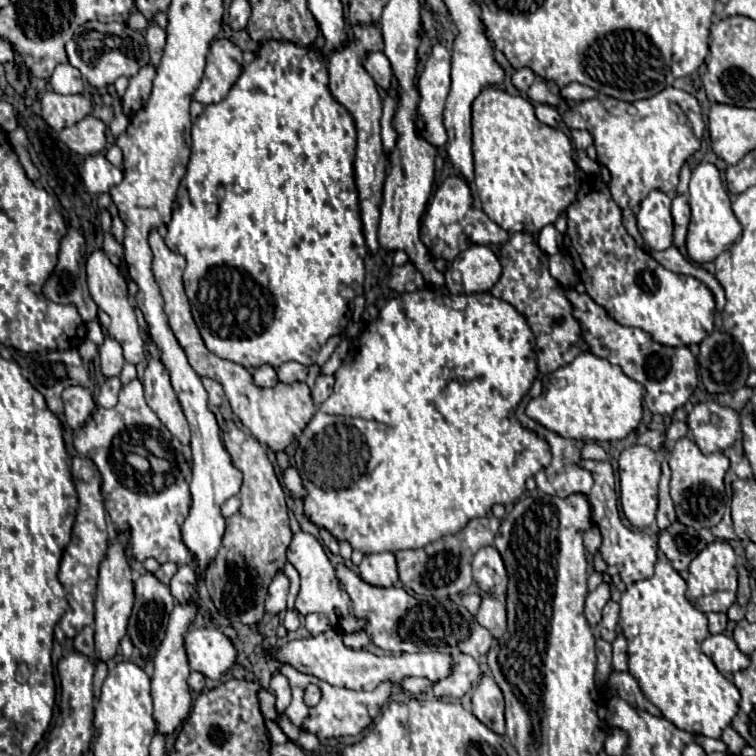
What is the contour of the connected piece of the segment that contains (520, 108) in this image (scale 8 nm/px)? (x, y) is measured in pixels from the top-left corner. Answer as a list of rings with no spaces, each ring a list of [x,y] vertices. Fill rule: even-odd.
[[[484,88],[472,104],[472,152],[474,152],[474,188],[482,210],[490,220],[508,234],[526,232],[538,234],[544,226],[554,220],[576,200],[576,164],[570,138],[558,130],[542,124],[534,116],[534,106],[522,96],[512,96],[500,88]]]

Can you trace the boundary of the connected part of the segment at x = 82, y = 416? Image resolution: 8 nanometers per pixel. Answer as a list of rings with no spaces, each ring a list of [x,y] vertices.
[[[82,386],[66,388],[62,394],[62,400],[66,406],[66,424],[72,430],[78,430],[80,426],[84,426],[84,422],[90,418],[92,410],[96,408],[96,402],[94,402],[90,390],[86,390]]]

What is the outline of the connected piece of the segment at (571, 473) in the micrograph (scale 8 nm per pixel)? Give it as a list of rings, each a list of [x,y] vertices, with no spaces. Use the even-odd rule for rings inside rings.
[[[536,380],[534,386],[530,388],[530,392],[526,394],[526,398],[522,400],[520,408],[516,410],[518,420],[520,420],[526,428],[530,428],[530,430],[534,430],[536,434],[540,434],[542,438],[546,438],[548,444],[550,444],[550,450],[552,450],[552,462],[550,462],[550,466],[544,468],[544,470],[540,470],[540,472],[534,476],[534,480],[536,480],[538,488],[540,488],[544,494],[552,494],[552,496],[558,496],[558,498],[566,498],[568,494],[590,494],[590,488],[592,488],[592,476],[590,476],[590,472],[586,472],[586,470],[582,470],[582,468],[578,466],[578,460],[580,460],[580,448],[582,448],[584,442],[582,442],[582,440],[572,440],[572,438],[562,438],[560,434],[556,434],[556,432],[544,428],[544,426],[538,424],[536,420],[532,420],[528,414],[524,414],[526,404],[528,404],[532,398],[538,398],[540,394],[542,394],[542,382]]]

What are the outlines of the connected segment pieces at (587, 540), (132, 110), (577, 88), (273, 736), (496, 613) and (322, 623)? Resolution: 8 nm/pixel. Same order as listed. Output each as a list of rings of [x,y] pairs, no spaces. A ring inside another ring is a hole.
[[[590,528],[586,534],[584,534],[584,546],[588,550],[588,554],[596,554],[598,546],[600,546],[600,532],[596,528]]]
[[[144,66],[136,76],[130,78],[130,86],[122,98],[122,110],[126,116],[136,114],[140,106],[148,100],[148,94],[152,92],[152,78],[156,76],[156,70],[152,66]]]
[[[572,82],[572,84],[568,84],[568,86],[564,86],[562,90],[560,90],[560,98],[566,98],[566,100],[586,100],[586,98],[594,98],[596,96],[596,92],[592,90],[592,88],[588,88],[588,86],[582,86],[582,84],[576,84],[576,82]]]
[[[266,720],[265,725],[269,732],[269,737],[272,744],[283,744],[288,741],[288,738],[281,731],[281,729],[275,721]]]
[[[484,596],[476,620],[484,628],[488,628],[494,638],[502,638],[502,634],[506,632],[506,606],[494,596]]]
[[[308,614],[306,616],[306,628],[314,636],[314,634],[320,634],[320,632],[328,630],[330,624],[328,624],[328,618],[324,618],[322,614]]]

